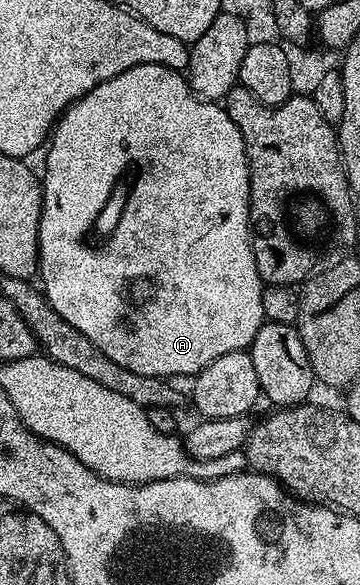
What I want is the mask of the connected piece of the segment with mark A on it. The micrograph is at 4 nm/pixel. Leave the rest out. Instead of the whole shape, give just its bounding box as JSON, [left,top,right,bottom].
[37,64,266,380]

